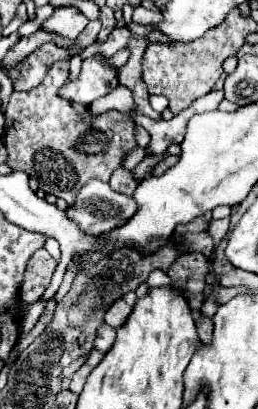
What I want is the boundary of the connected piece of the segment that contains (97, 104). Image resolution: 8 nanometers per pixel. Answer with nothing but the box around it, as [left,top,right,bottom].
[90,85,134,115]

